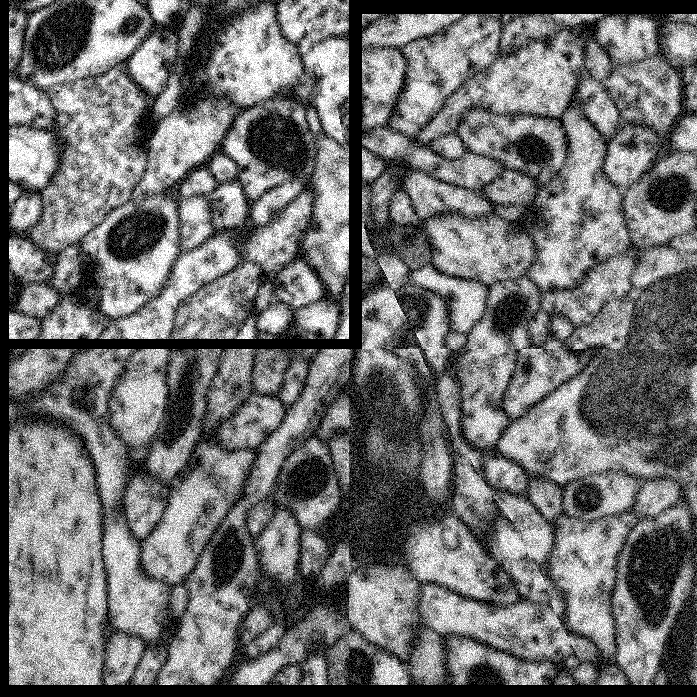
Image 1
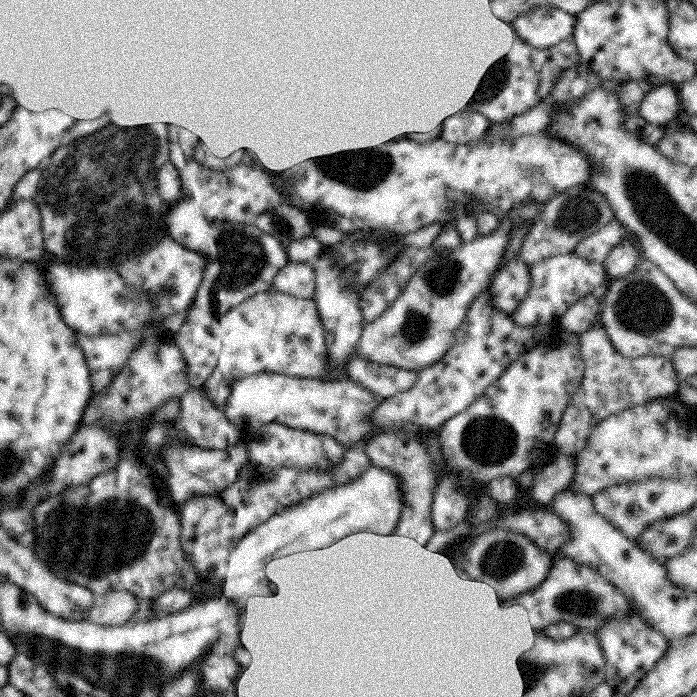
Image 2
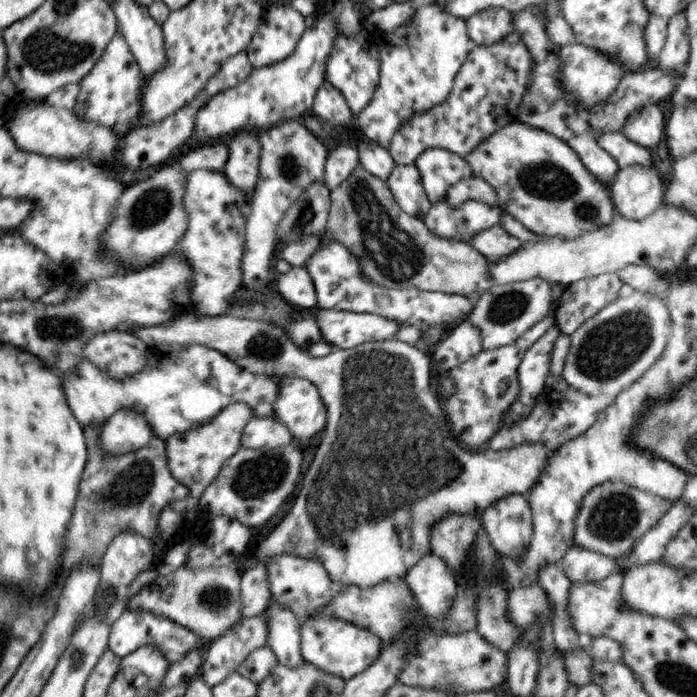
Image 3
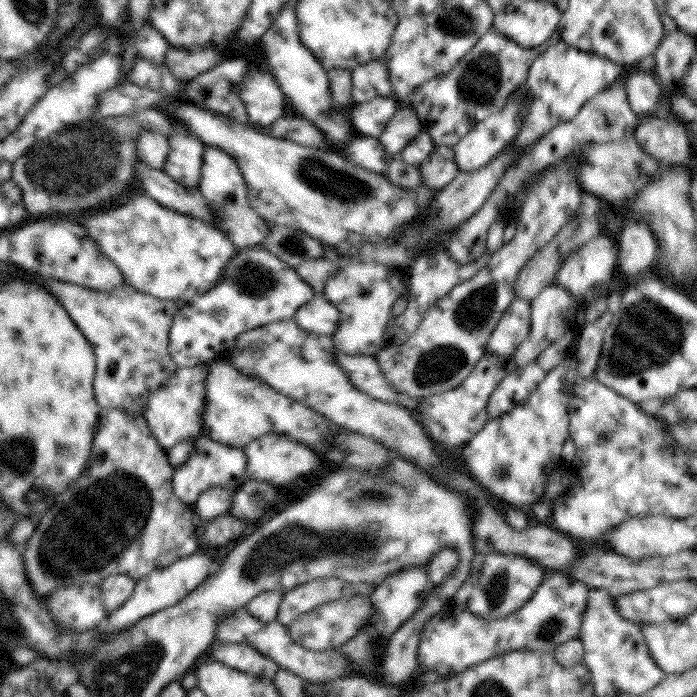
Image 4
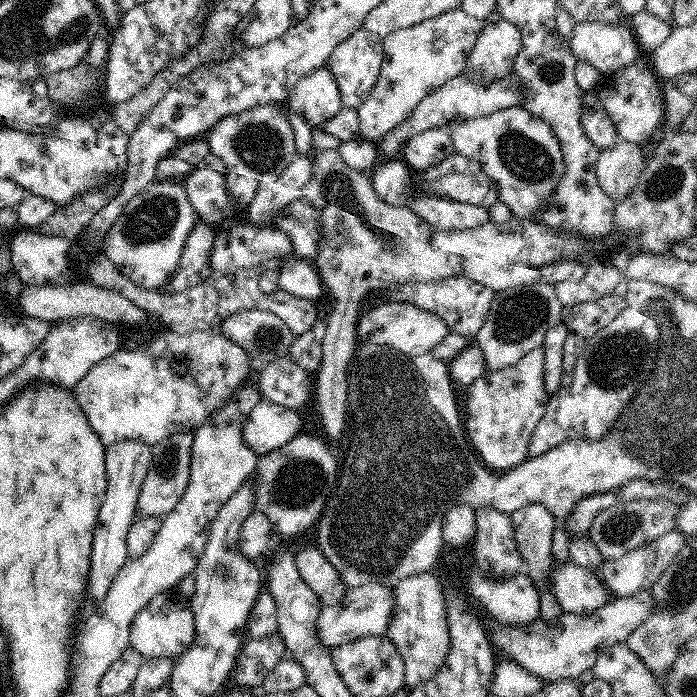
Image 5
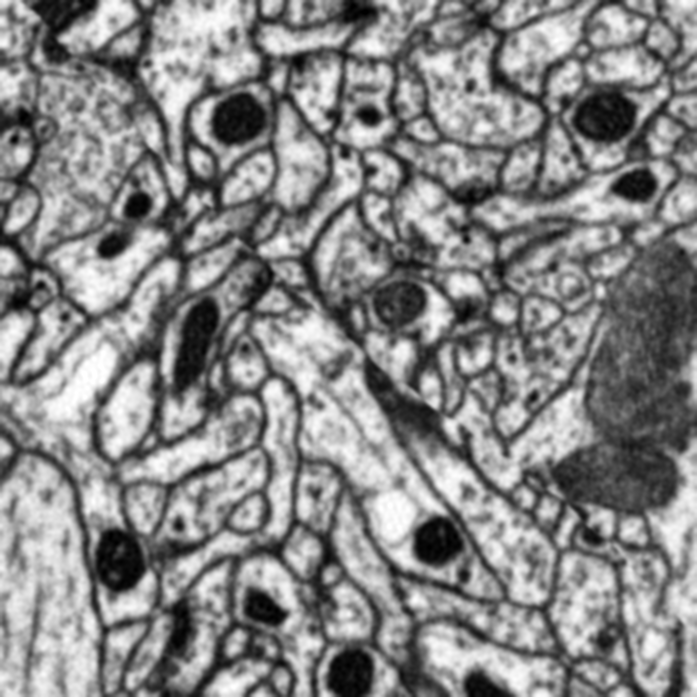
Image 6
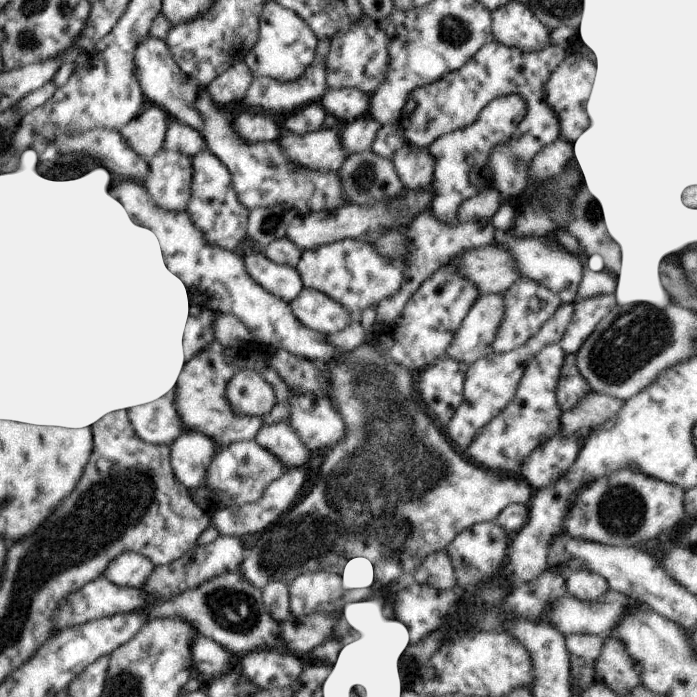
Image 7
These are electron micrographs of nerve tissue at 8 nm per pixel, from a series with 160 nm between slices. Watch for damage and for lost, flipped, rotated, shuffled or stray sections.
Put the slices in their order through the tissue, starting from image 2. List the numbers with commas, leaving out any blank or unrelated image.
2, 4, 7, 3, 5, 1, 6

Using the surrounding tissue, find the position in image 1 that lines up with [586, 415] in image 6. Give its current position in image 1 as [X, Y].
[589, 397]

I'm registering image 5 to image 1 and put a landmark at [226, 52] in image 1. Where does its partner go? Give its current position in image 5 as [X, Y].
[195, 42]

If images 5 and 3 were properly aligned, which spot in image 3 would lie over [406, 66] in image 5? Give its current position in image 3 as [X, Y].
[402, 80]

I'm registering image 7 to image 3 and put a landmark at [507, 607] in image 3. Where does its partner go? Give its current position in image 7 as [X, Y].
[509, 602]

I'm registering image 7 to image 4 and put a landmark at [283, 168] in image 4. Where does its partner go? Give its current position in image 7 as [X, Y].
[271, 157]

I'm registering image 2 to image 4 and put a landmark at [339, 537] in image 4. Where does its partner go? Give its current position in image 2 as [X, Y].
[343, 512]

